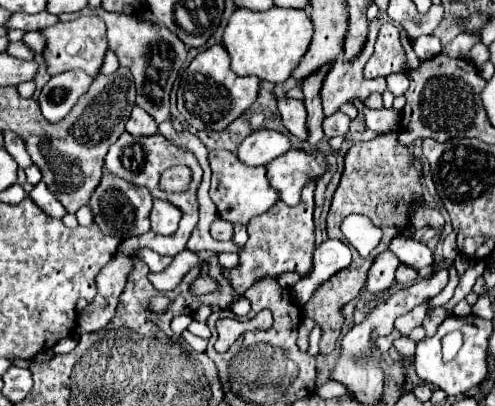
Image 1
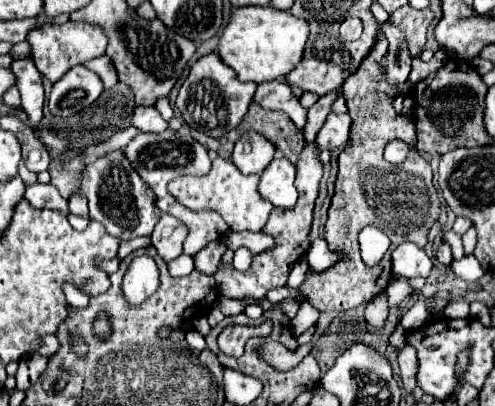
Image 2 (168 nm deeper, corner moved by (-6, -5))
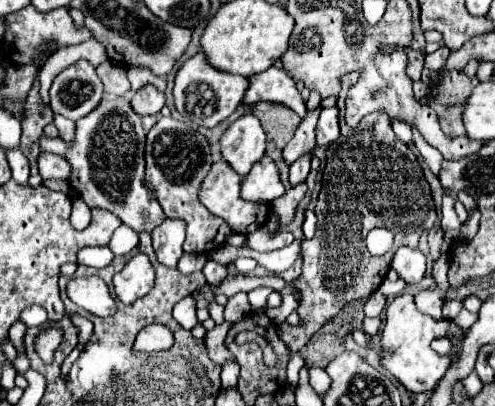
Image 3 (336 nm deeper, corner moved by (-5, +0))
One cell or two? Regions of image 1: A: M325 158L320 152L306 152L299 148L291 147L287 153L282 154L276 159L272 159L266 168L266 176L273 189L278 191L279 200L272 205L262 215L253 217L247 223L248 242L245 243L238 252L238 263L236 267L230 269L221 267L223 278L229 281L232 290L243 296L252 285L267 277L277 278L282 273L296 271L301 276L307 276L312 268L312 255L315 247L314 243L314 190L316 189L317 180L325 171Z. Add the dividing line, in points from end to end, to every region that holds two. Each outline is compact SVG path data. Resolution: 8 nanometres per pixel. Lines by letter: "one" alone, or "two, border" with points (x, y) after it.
A: two, border (316, 180), (311, 179), (302, 188), (297, 204), (290, 205), (282, 200), (278, 200)

